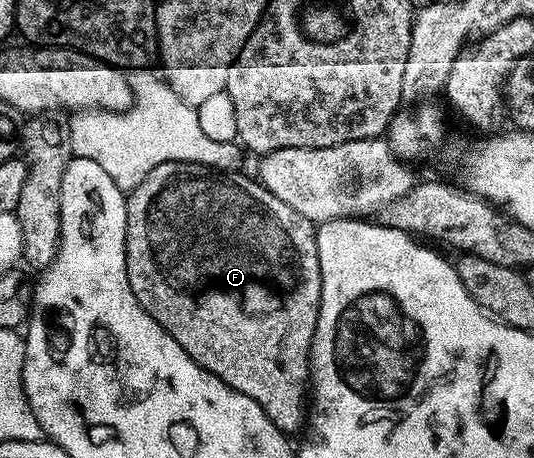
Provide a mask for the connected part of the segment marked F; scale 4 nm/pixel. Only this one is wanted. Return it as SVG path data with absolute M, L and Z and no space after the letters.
M167 161L163 165L155 165L135 189L128 192L125 201L125 264L127 265L127 281L143 309L183 345L183 349L203 369L215 373L231 389L251 397L251 401L259 401L263 413L271 417L271 421L279 430L286 433L300 432L307 423L307 392L311 387L309 374L309 358L313 349L315 325L319 321L319 305L321 304L321 270L319 269L319 253L317 252L317 233L315 224L303 213L295 213L291 205L279 201L275 193L271 193L256 178L248 179L237 171L215 171L202 163L180 163Z

